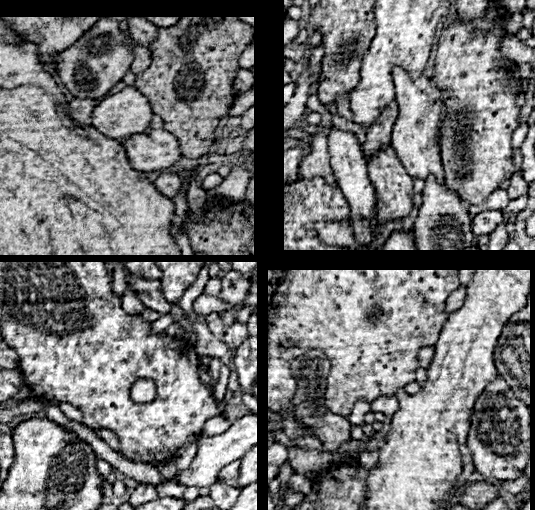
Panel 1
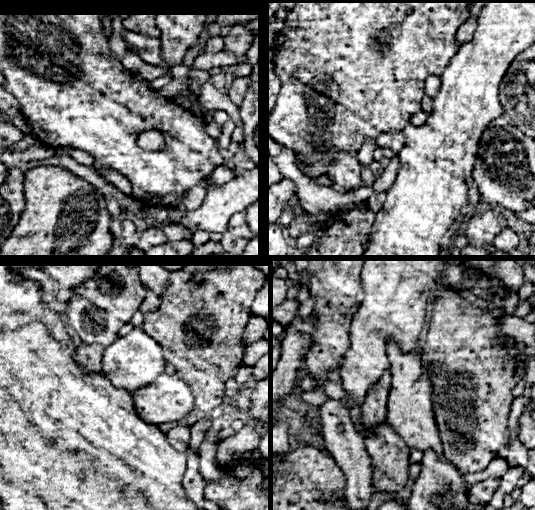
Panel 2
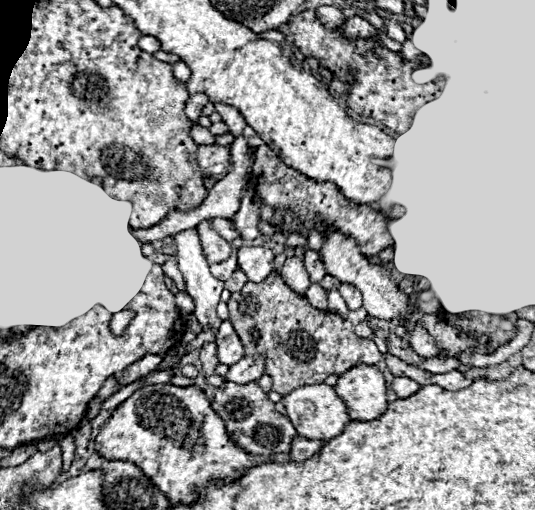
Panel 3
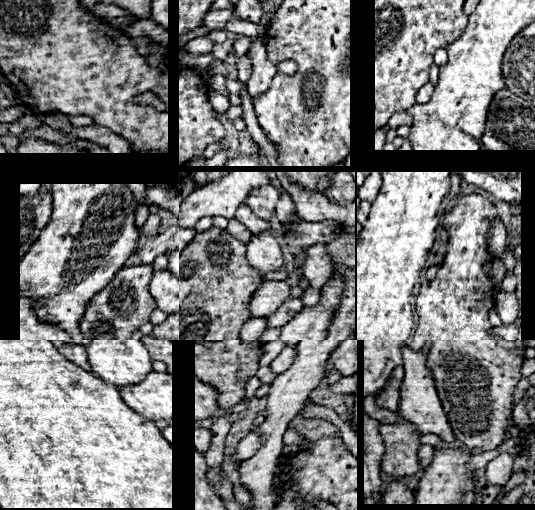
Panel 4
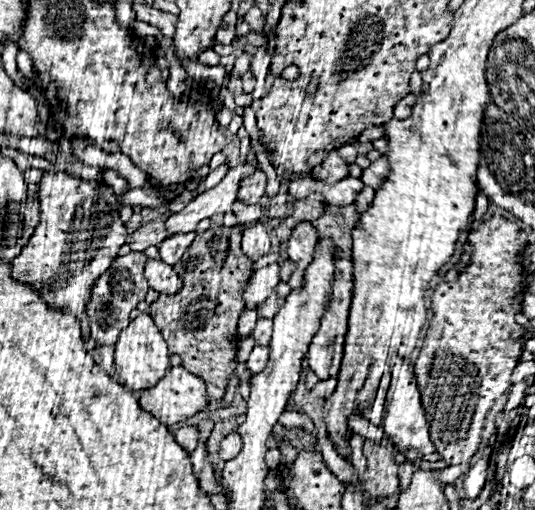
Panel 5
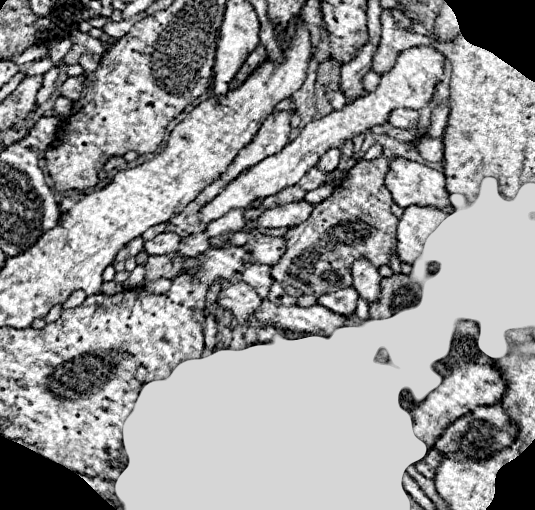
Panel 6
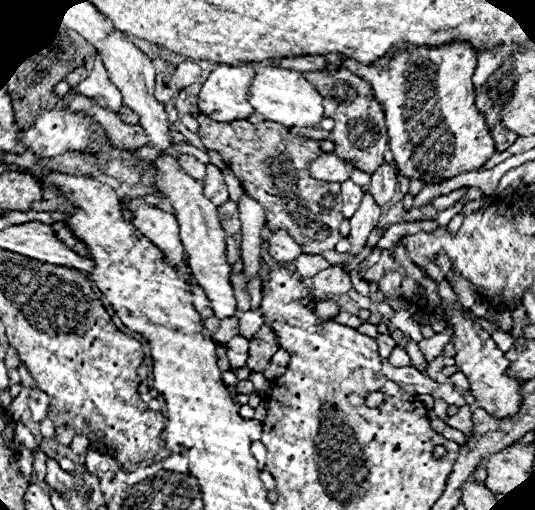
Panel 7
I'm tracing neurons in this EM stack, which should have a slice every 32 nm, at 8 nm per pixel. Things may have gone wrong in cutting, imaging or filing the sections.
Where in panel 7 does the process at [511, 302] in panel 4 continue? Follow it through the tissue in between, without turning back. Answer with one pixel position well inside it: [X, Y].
[63, 435]

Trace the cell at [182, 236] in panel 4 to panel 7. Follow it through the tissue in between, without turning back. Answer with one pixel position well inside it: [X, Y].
[352, 194]

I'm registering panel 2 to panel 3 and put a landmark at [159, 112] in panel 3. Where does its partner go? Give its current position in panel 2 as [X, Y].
[374, 113]

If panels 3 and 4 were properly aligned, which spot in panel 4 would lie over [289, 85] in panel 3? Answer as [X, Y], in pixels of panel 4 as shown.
[417, 222]

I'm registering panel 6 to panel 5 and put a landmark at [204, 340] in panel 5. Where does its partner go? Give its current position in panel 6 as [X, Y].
[361, 208]

